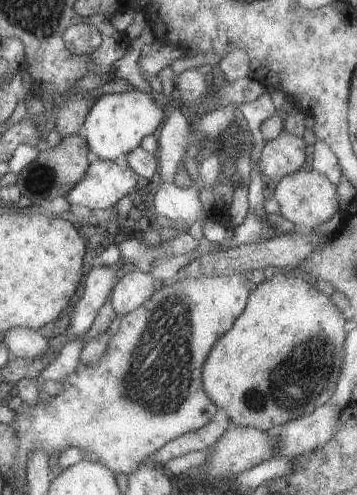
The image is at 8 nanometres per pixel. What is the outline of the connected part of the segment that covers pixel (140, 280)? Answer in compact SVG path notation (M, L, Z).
M131 271L119 275L108 302L119 316L134 310L155 291L153 278L145 272Z

